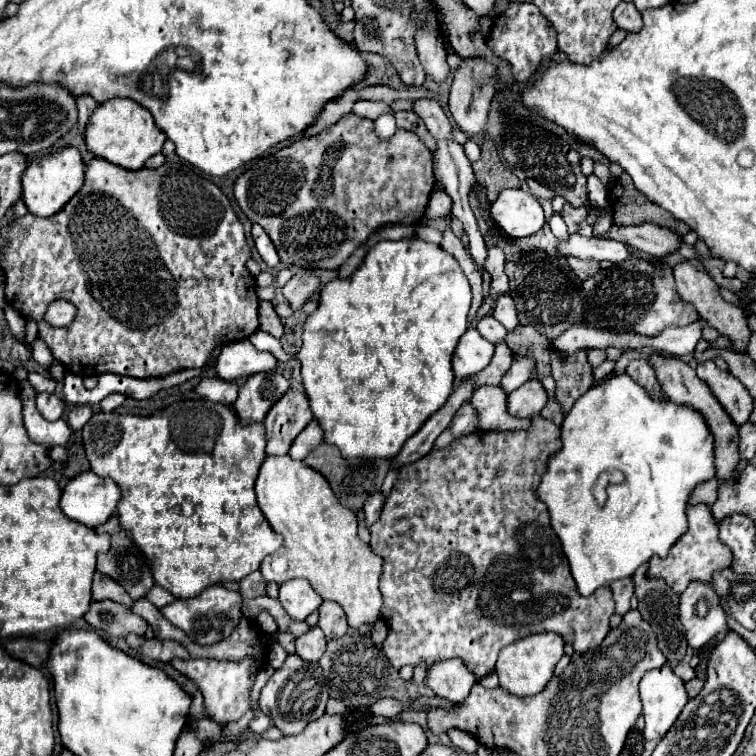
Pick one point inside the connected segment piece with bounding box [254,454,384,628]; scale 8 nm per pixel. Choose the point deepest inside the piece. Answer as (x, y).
(321, 543)

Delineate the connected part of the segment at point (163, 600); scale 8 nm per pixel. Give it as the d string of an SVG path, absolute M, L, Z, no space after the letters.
M154 585L145 597L158 608L168 605L176 600L176 597L170 594L167 590L160 588L158 585Z

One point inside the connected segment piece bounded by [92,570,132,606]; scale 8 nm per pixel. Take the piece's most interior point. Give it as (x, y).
(103, 588)

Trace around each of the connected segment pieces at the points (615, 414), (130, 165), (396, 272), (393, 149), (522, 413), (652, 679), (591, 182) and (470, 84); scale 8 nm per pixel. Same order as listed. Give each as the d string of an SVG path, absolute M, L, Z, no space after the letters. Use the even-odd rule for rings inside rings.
M612 374L580 396L562 420L560 442L562 448L552 452L546 460L546 472L540 478L536 496L548 506L552 530L562 542L572 578L582 596L590 596L614 580L632 576L636 568L652 556L668 556L670 546L688 530L686 506L692 488L716 474L712 434L700 412L674 404L672 400L660 402L648 396L628 374ZM612 468L622 470L626 480L608 488L606 504L598 506L592 496L592 486L600 472Z
M112 98L108 100L108 104L100 104L90 116L90 122L86 126L88 150L94 152L98 158L104 158L128 170L142 168L150 156L162 150L164 142L166 142L166 134L160 132L152 114L144 106L128 98Z
M412 238L412 240L404 240L404 242L380 242L376 244L366 258L362 260L362 264L354 270L352 276L348 278L336 278L332 282L328 282L318 298L318 308L314 314L310 314L302 326L302 348L296 354L296 358L302 364L302 382L304 382L304 390L306 396L310 400L310 408L314 412L314 418L320 422L320 426L324 428L324 440L328 444L336 444L340 448L340 452L348 458L352 456L384 456L384 458L392 458L396 456L404 442L418 432L418 428L440 408L446 404L448 396L454 392L454 372L452 372L452 352L460 340L460 336L468 330L468 308L472 302L472 292L470 292L470 284L466 280L466 276L462 274L460 266L456 264L456 260L452 256L448 256L448 252L444 252L440 246L436 244L428 244L420 238Z
M354 112L340 118L338 124L322 130L316 136L302 136L274 154L262 156L252 168L238 176L234 198L252 224L260 224L272 238L280 262L306 270L340 268L346 258L366 242L366 238L386 224L414 226L422 220L428 198L434 188L432 154L420 138L404 128L398 128L390 140L382 140L374 132L374 122L356 116Z
M528 380L508 394L508 412L516 418L530 418L544 408L548 394L538 380Z
M668 664L644 674L640 680L640 698L644 702L646 728L642 733L646 740L662 740L690 700L684 682Z
M590 174L588 176L588 194L590 194L590 200L592 204L598 204L598 206L606 206L610 210L610 204L608 204L608 190L606 186L598 180L598 176Z
M466 60L462 62L460 70L454 74L452 88L450 88L450 112L454 122L460 126L460 130L470 138L486 134L490 100L494 96L495 72L496 67L487 60Z

